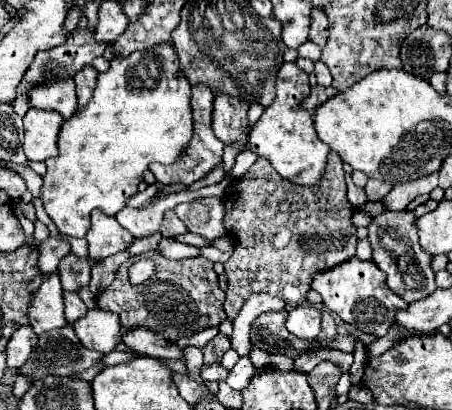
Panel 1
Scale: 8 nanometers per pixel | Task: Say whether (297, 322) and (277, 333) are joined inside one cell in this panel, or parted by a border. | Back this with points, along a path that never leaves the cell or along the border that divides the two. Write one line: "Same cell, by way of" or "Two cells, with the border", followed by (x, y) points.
Two cells, with the border (289, 309), (289, 315), (286, 321), (286, 329), (288, 329), (288, 331), (292, 333), (293, 336), (299, 337), (301, 340), (318, 339)

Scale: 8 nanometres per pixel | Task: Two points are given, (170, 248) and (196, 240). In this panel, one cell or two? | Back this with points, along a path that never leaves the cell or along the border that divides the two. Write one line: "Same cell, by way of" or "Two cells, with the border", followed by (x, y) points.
Two cells, with the border (174, 238), (177, 241), (180, 241), (181, 243), (193, 245), (193, 247), (197, 247), (199, 249)

